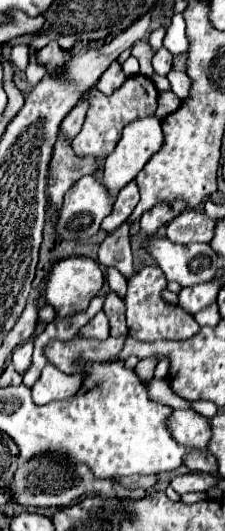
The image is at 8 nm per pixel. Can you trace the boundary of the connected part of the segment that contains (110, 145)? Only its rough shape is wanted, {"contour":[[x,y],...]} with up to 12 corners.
{"contour":[[138,75],[110,97],[92,87],[80,157],[102,161],[128,123],[154,115],[158,91]]}

